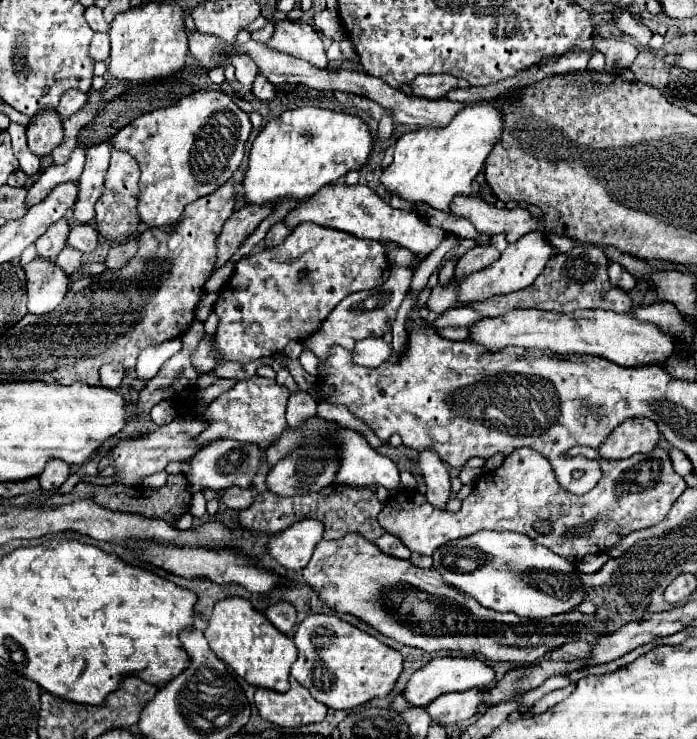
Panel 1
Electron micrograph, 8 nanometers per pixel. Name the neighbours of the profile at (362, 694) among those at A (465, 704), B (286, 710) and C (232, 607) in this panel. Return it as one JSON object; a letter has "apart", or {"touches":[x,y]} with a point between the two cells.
{"A":"apart","B":{"touches":[309,692]},"C":{"touches":[296,655]}}

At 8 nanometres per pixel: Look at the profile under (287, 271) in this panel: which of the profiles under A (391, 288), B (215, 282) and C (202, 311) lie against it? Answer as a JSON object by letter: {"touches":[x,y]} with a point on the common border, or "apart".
{"A":{"touches":[345,297]},"B":{"touches":[229,278]},"C":{"touches":[215,301]}}

